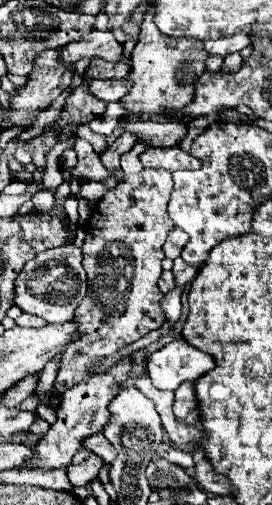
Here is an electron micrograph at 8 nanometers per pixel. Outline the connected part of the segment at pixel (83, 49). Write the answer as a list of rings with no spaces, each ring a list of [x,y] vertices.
[[[92,29],[88,37],[70,43],[62,49],[60,59],[64,63],[76,63],[82,57],[100,57],[106,61],[120,61],[124,55],[124,43],[118,43],[112,35],[112,31],[98,31]]]

